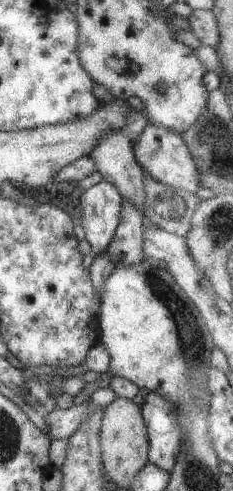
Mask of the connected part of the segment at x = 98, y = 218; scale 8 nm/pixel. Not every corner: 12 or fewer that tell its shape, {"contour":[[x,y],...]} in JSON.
{"contour":[[107,181],[81,193],[86,240],[109,248],[123,197]]}

